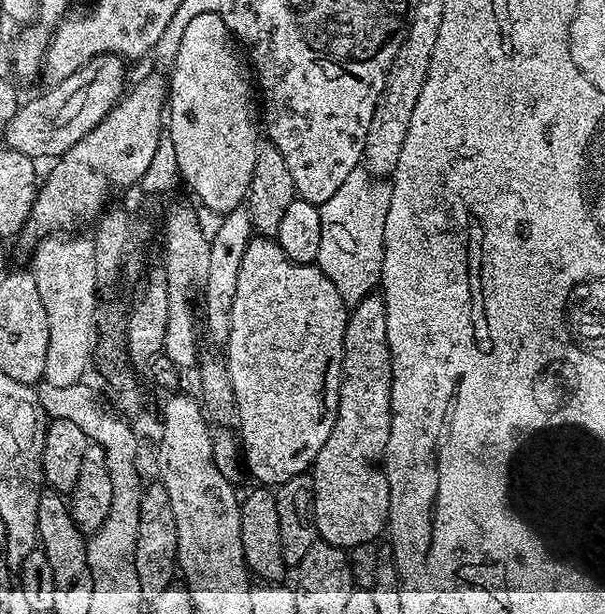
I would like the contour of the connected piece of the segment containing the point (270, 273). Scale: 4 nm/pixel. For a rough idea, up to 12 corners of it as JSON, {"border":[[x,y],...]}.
{"border":[[251,236],[224,358],[244,465],[277,487],[332,435],[348,306]]}

